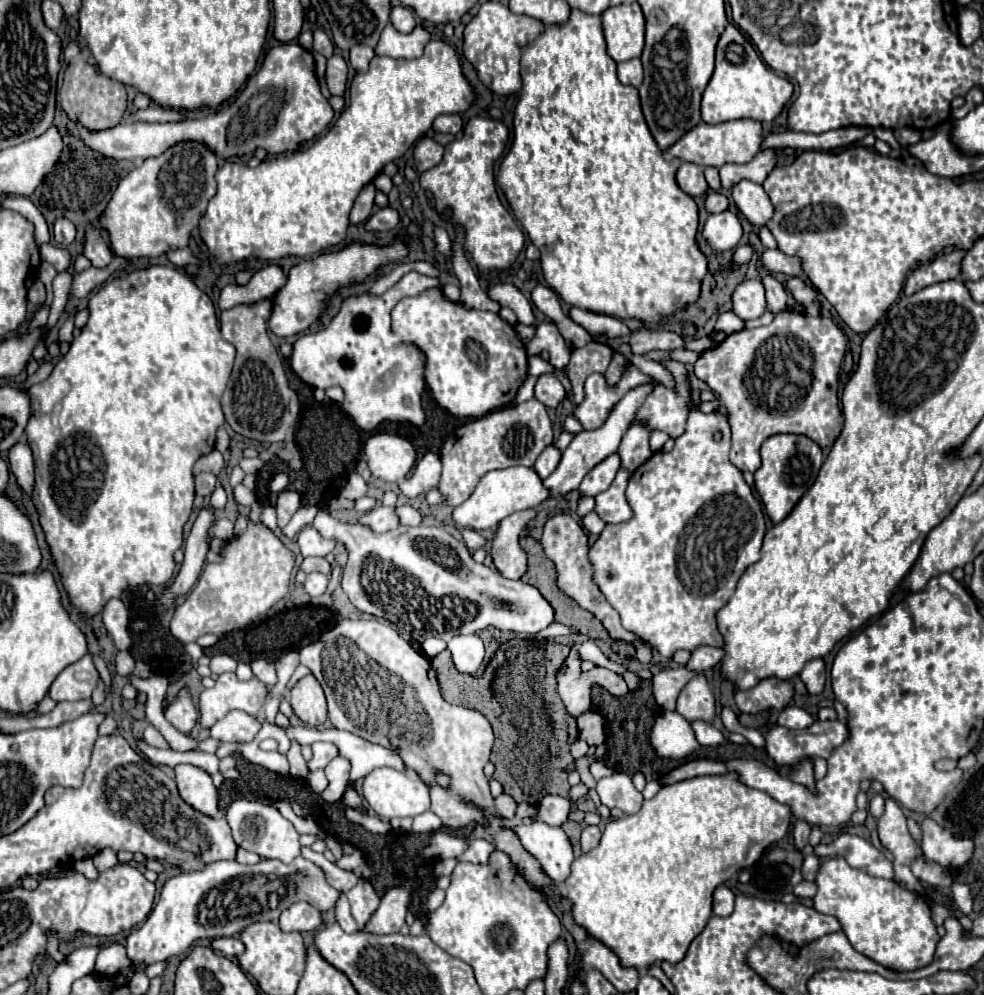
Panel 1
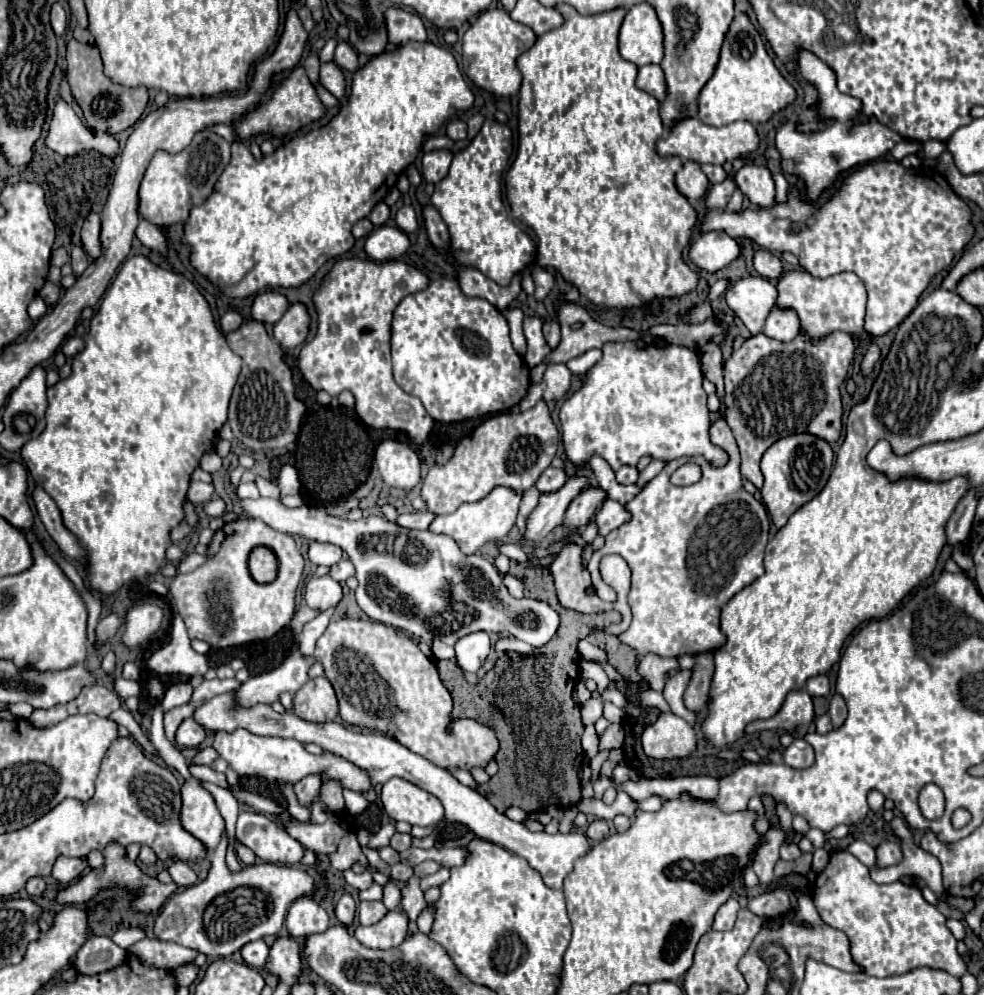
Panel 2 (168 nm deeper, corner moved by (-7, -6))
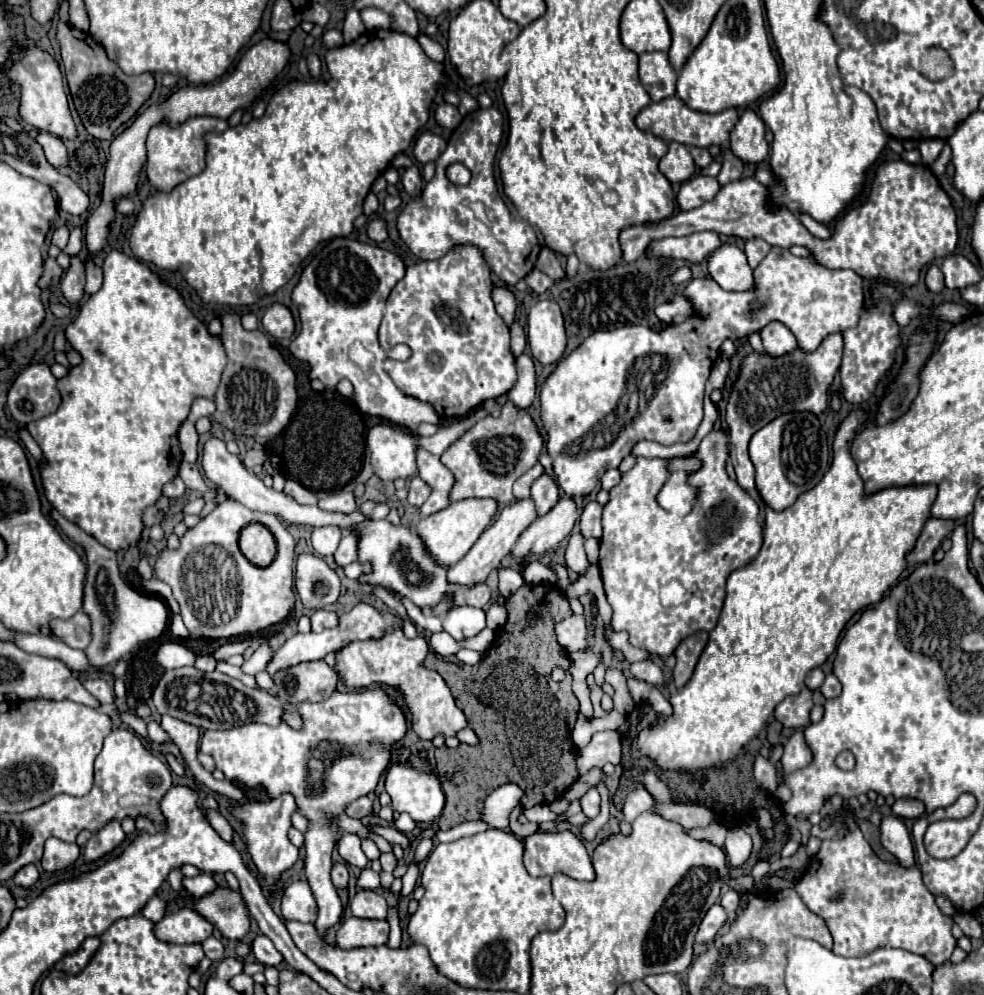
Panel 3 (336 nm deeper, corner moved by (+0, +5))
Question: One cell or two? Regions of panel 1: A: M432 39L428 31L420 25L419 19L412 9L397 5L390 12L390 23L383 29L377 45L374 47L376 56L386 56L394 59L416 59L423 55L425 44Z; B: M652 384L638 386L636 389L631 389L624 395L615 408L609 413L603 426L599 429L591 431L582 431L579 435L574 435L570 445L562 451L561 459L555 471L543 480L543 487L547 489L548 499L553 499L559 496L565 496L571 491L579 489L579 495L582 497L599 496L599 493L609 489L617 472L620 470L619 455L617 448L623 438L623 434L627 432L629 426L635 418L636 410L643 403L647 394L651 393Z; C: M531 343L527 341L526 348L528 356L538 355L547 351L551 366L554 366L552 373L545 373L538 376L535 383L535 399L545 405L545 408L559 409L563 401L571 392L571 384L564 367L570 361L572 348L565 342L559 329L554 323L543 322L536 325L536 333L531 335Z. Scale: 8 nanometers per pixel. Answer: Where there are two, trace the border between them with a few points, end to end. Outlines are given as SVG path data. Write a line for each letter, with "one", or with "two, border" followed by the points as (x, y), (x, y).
A: two, border (390, 21), (399, 31), (405, 33), (410, 32), (419, 25)
B: two, border (616, 452), (601, 460), (580, 481), (578, 488)
C: two, border (553, 371), (561, 381), (567, 395)

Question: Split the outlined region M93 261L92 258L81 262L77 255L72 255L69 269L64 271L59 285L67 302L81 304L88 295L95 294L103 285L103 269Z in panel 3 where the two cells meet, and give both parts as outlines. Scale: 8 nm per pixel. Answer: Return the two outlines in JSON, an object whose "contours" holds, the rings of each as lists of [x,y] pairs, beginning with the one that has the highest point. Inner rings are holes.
{"contours":[[[[72,255],[71,264],[67,271],[64,271],[60,281],[60,291],[65,296],[67,302],[71,304],[82,303],[87,299],[85,293],[85,269],[84,262],[81,262],[77,255]]],[[[87,259],[84,262],[84,269],[85,269],[85,277],[86,277],[86,284],[85,284],[85,293],[86,295],[95,294],[101,288],[104,282],[104,272],[99,264],[93,262],[92,259]]]]}

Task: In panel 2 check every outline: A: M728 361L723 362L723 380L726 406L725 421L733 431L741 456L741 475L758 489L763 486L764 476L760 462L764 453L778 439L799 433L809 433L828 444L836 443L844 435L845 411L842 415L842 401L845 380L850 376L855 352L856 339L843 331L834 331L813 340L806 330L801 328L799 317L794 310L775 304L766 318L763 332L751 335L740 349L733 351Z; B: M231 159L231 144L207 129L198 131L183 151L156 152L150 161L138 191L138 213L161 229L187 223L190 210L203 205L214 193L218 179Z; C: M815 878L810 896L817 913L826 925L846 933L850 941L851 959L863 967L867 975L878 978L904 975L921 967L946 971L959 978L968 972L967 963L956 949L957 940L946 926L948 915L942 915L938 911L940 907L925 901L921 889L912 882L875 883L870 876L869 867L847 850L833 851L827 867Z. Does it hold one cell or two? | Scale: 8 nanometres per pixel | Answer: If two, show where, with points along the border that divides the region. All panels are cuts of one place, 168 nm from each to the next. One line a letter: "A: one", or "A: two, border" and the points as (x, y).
A: two, border (800, 327), (796, 336), (788, 341), (779, 341), (767, 336), (763, 331)
B: one
C: one

